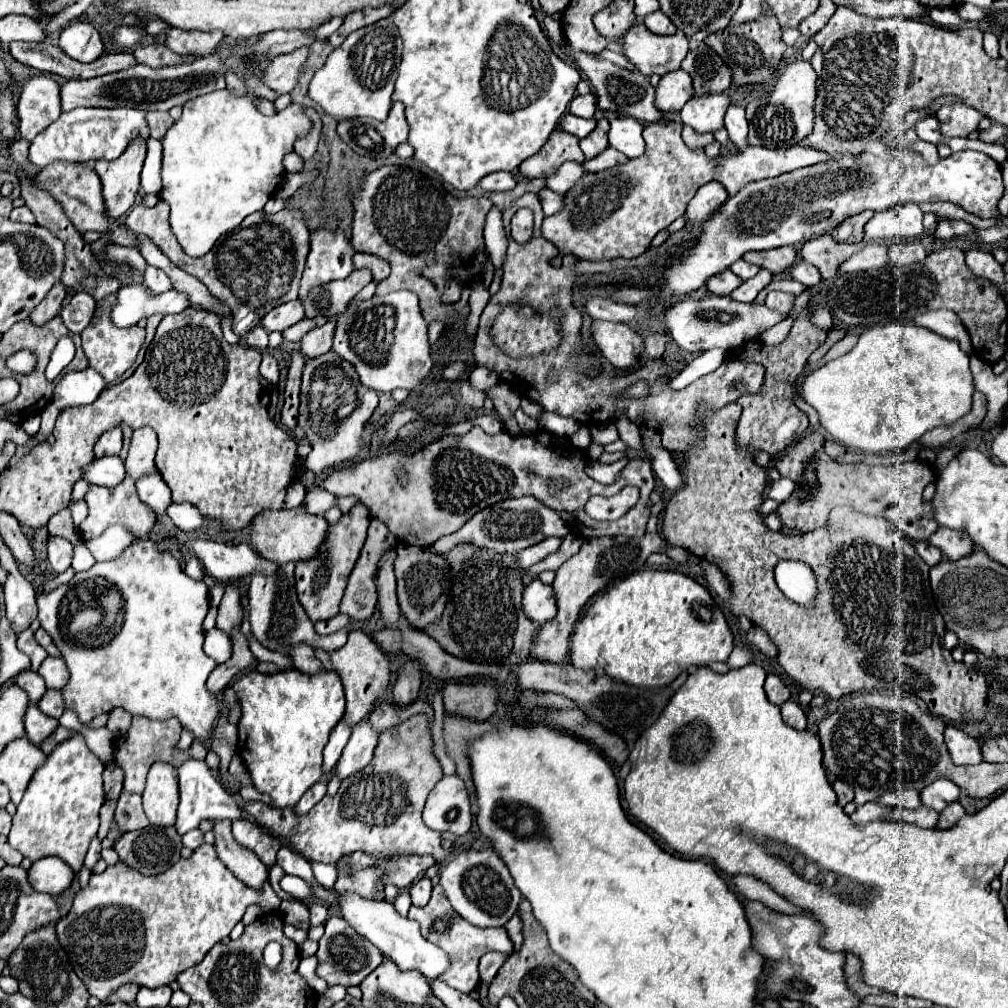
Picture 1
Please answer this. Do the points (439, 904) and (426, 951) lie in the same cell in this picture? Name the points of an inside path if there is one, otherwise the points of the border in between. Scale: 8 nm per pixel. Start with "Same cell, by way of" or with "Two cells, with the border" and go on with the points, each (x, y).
Two cells, with the border (407, 916), (420, 923), (421, 933), (426, 940), (437, 944), (450, 956), (452, 965), (441, 977)

